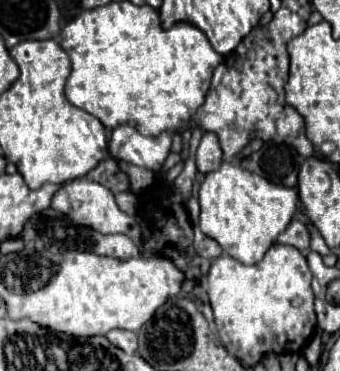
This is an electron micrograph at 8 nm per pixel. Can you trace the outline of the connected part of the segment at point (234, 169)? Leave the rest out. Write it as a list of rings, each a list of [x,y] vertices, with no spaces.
[[[222,162],[222,166],[210,172],[200,186],[200,230],[214,238],[232,258],[242,264],[256,264],[294,218],[296,202],[298,194],[294,188],[276,186],[250,170]]]

